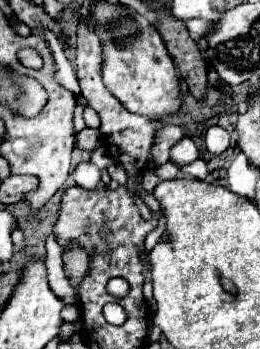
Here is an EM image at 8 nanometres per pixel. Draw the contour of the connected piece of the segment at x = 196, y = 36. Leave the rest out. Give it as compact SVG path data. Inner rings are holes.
M189 20L189 22L185 22L185 28L189 30L191 38L195 42L199 42L201 38L205 38L205 32L211 28L211 24L205 22L205 20Z

